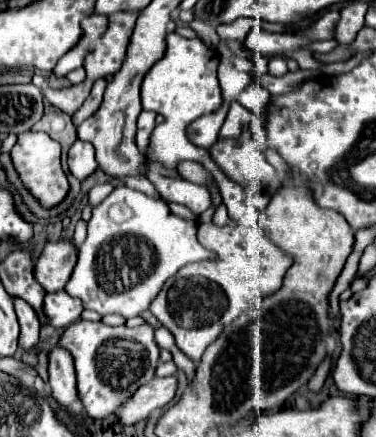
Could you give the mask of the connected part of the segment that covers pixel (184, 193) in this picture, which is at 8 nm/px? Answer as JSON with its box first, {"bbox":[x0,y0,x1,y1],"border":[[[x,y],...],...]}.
{"bbox":[147,169,213,215],"border":[[[151,169],[147,173],[147,179],[157,187],[157,191],[161,193],[163,199],[173,201],[173,203],[181,203],[185,207],[189,207],[195,215],[205,213],[213,203],[211,203],[211,193],[209,189],[189,183],[185,179],[171,179],[171,177],[163,177],[159,171]]]}

